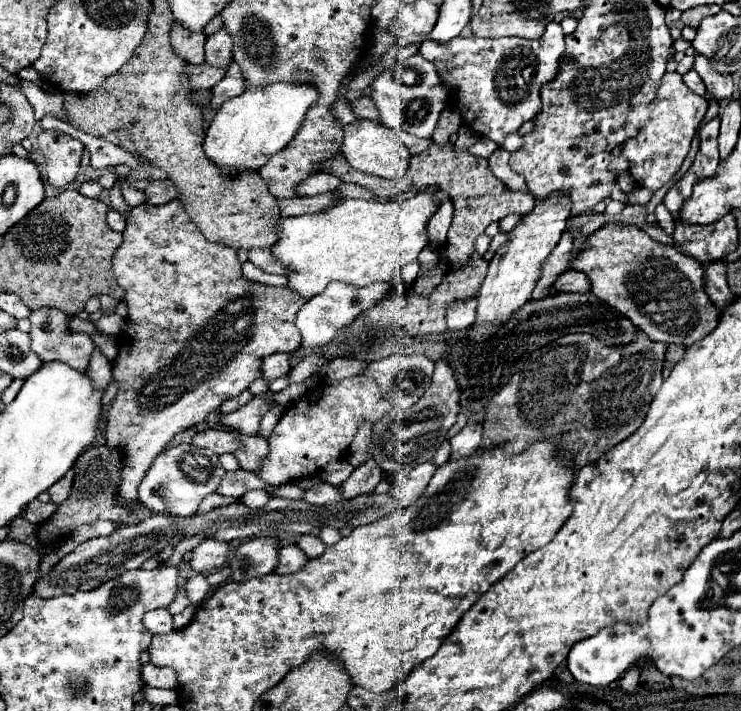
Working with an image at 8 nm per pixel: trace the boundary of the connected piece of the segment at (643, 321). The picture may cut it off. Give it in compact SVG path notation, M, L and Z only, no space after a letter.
M608 224L594 232L588 244L594 240L592 248L584 248L580 256L572 262L572 268L584 272L592 280L592 294L602 302L610 304L614 310L622 312L636 328L648 334L654 342L680 344L684 348L708 336L720 322L718 308L710 302L710 296L704 290L704 268L698 260L678 252L672 246L652 240L644 230L624 224Z

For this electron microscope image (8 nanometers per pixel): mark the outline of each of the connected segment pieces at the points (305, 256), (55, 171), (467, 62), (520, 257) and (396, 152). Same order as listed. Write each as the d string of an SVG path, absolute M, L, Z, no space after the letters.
M426 192L404 202L344 200L320 214L282 218L280 240L272 248L272 254L292 270L288 288L304 298L320 294L334 280L352 286L392 282L400 274L400 268L416 262L418 254L428 246L426 228L438 206L440 200Z
M44 130L38 136L38 148L44 154L44 180L56 188L64 190L70 182L76 180L80 170L80 156L82 156L82 144L62 132Z
M552 22L538 40L456 36L450 44L440 44L428 38L420 44L420 54L436 64L444 84L454 90L456 108L460 110L462 120L476 134L502 144L508 134L518 132L524 122L534 120L540 114L540 90L558 76L564 48L564 32L558 22Z
M554 192L546 200L536 200L534 210L522 216L520 224L516 224L508 232L508 242L502 244L494 254L494 258L490 260L488 274L480 288L476 326L470 336L474 342L494 332L498 324L504 324L508 316L512 316L512 312L516 312L522 304L526 304L532 298L532 290L536 288L536 282L542 276L542 264L556 248L568 218L570 218L570 196L566 196L564 192Z
M360 120L360 122L352 122L352 124L344 126L342 156L350 162L352 168L366 172L366 174L380 176L380 178L390 178L390 180L402 178L408 170L408 164L410 164L410 152L398 140L396 132L386 126L376 124L372 120Z

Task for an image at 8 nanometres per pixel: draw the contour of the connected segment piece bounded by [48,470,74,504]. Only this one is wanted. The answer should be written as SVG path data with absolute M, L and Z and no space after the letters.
M70 470L62 480L58 480L58 484L54 484L54 488L50 488L50 498L52 502L60 504L64 502L68 496L70 496L70 490L72 490L72 482L74 482L74 472Z

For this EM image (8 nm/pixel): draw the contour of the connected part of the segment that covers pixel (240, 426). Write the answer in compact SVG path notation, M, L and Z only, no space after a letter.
M272 392L268 394L268 400L264 400L260 396L254 396L252 402L242 406L238 412L220 414L218 424L228 428L228 430L234 430L234 432L242 432L246 436L254 436L258 432L262 416L266 414L270 404L272 404Z

